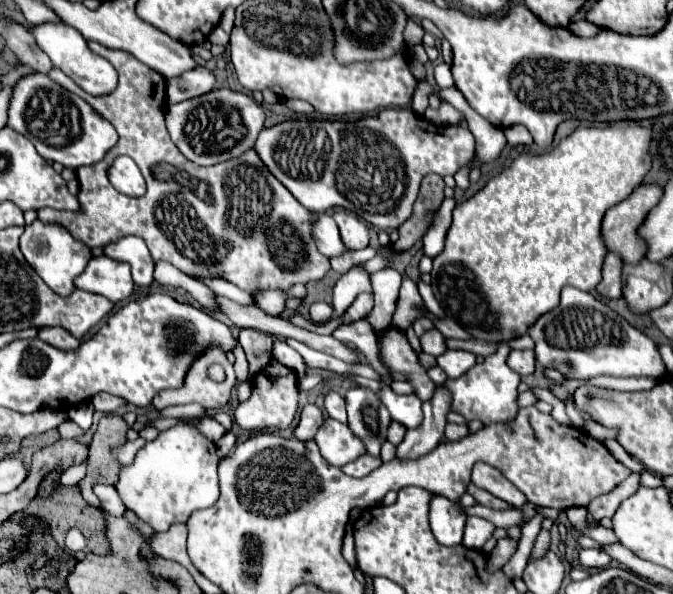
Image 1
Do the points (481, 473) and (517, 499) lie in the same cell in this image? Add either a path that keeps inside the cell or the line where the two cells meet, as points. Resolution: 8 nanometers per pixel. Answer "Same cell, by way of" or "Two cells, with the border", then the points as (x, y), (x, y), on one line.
Same cell, by way of (499, 487)

